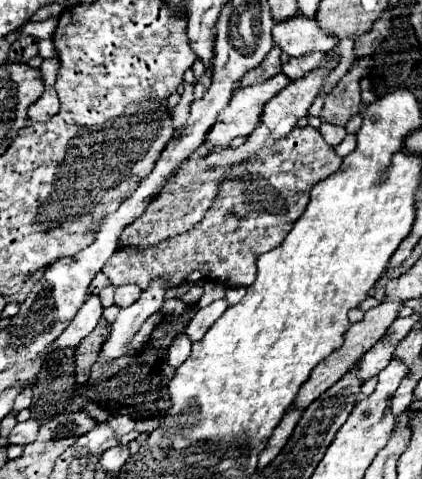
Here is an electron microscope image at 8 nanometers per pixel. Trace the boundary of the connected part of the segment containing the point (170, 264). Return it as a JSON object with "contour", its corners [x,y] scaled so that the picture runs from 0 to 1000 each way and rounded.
{"contour":[[[735,261],[697,265],[682,286],[659,294],[649,319],[583,336],[573,365],[521,382],[502,432],[469,470],[360,520],[284,520],[242,566],[270,595],[318,591],[332,603],[379,574],[403,574],[398,599],[412,599],[455,566],[479,566],[483,582],[521,587],[536,599],[588,599],[607,582],[611,532],[673,503],[697,461],[725,436],[739,382],[773,374],[806,340],[810,328],[763,290],[754,269]]]}

